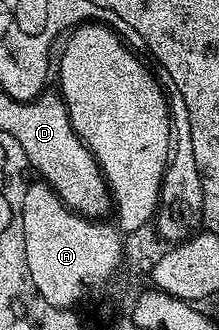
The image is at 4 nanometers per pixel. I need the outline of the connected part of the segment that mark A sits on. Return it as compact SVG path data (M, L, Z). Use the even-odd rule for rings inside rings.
M84 22L72 27L66 40L67 45L64 46L63 53L60 56L58 53L57 56L57 72L59 68L57 91L67 99L67 104L71 104L71 120L75 120L75 128L79 128L79 132L87 136L87 148L95 155L99 169L107 179L107 189L111 192L113 217L115 216L117 227L102 224L98 218L92 218L88 224L83 224L83 214L72 210L63 200L55 200L55 196L51 196L51 188L31 188L31 192L27 192L27 260L31 260L31 272L35 272L35 284L39 284L39 288L43 288L43 296L47 296L47 300L55 300L55 304L71 304L71 300L79 300L79 296L83 296L87 288L95 288L95 284L103 284L103 280L111 276L111 271L115 269L115 260L119 260L119 248L123 245L121 233L127 228L135 228L135 224L143 224L143 220L154 220L155 213L159 211L159 195L163 185L163 175L167 169L167 164L163 160L163 156L167 156L167 108L163 108L163 96L159 96L159 88L151 84L151 76L143 72L143 64L139 64L139 60L131 60L131 56L123 52L123 44L119 44L119 40L111 36L111 27L102 22Z

